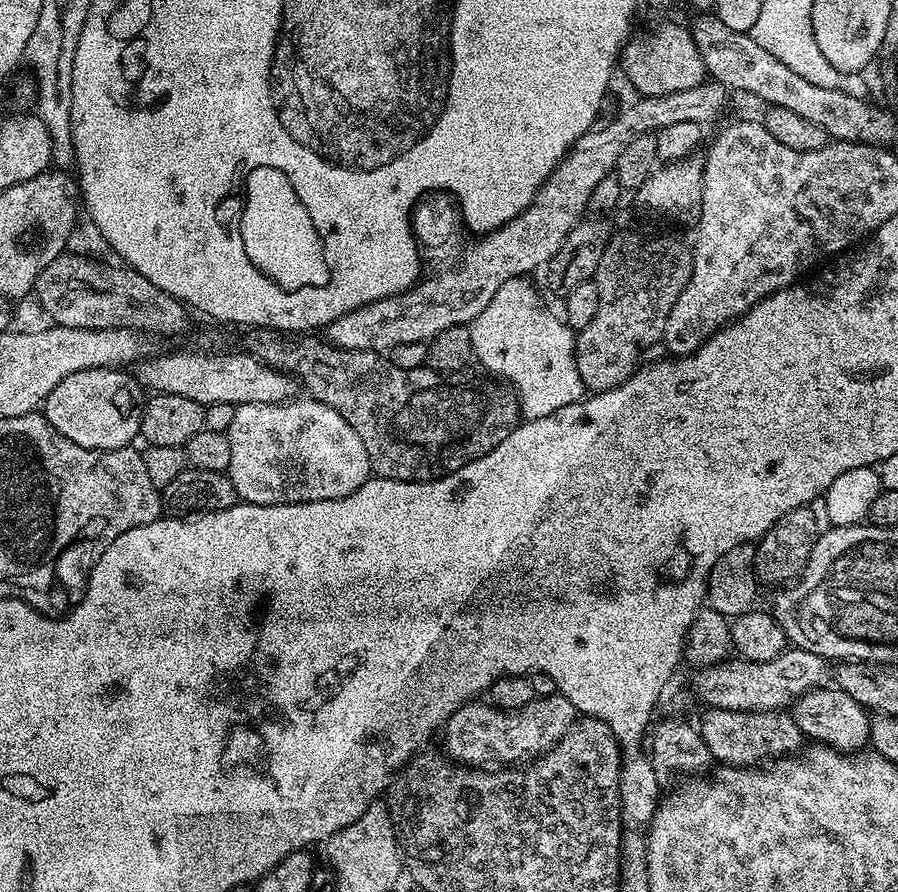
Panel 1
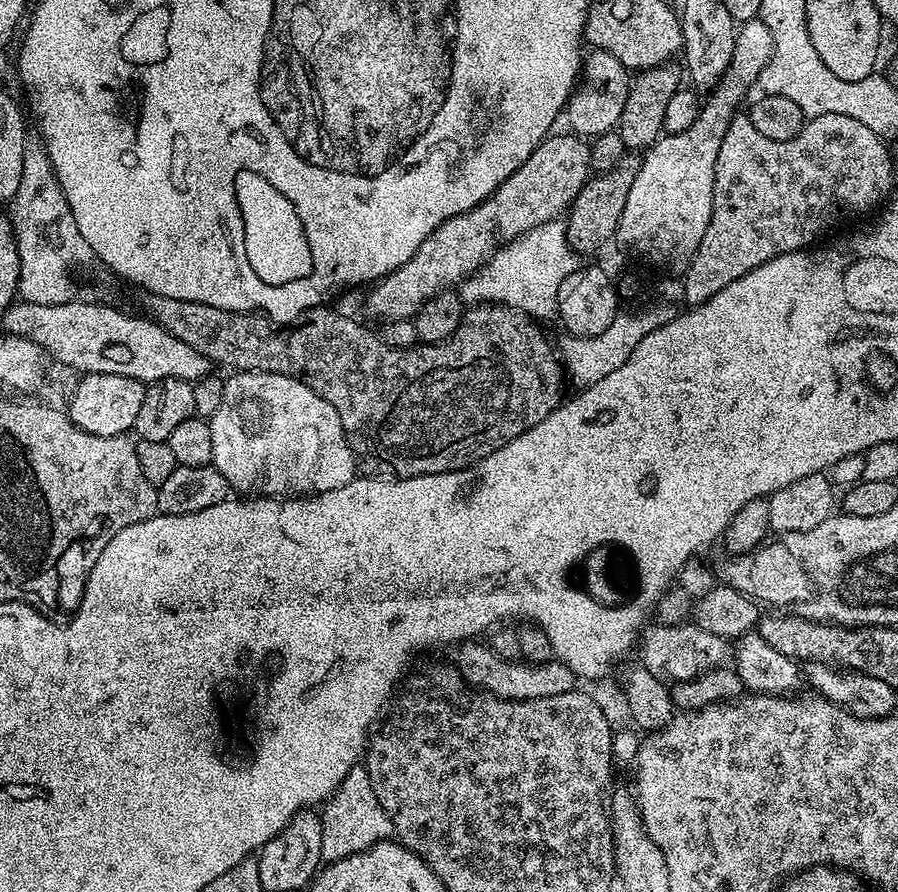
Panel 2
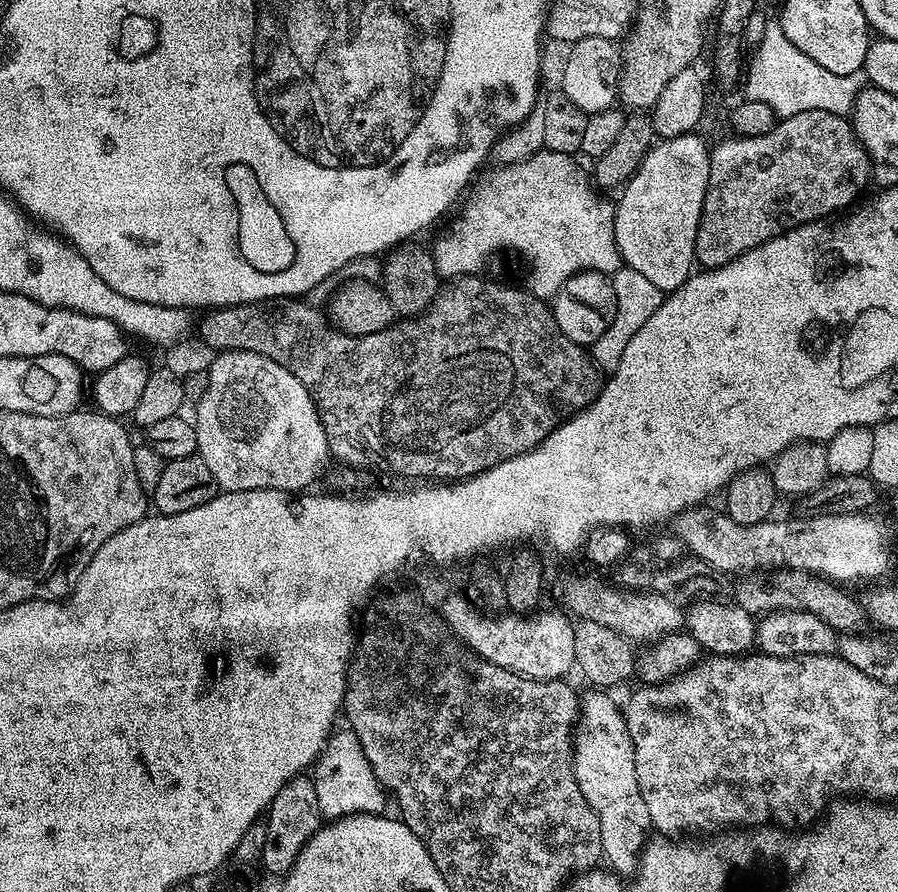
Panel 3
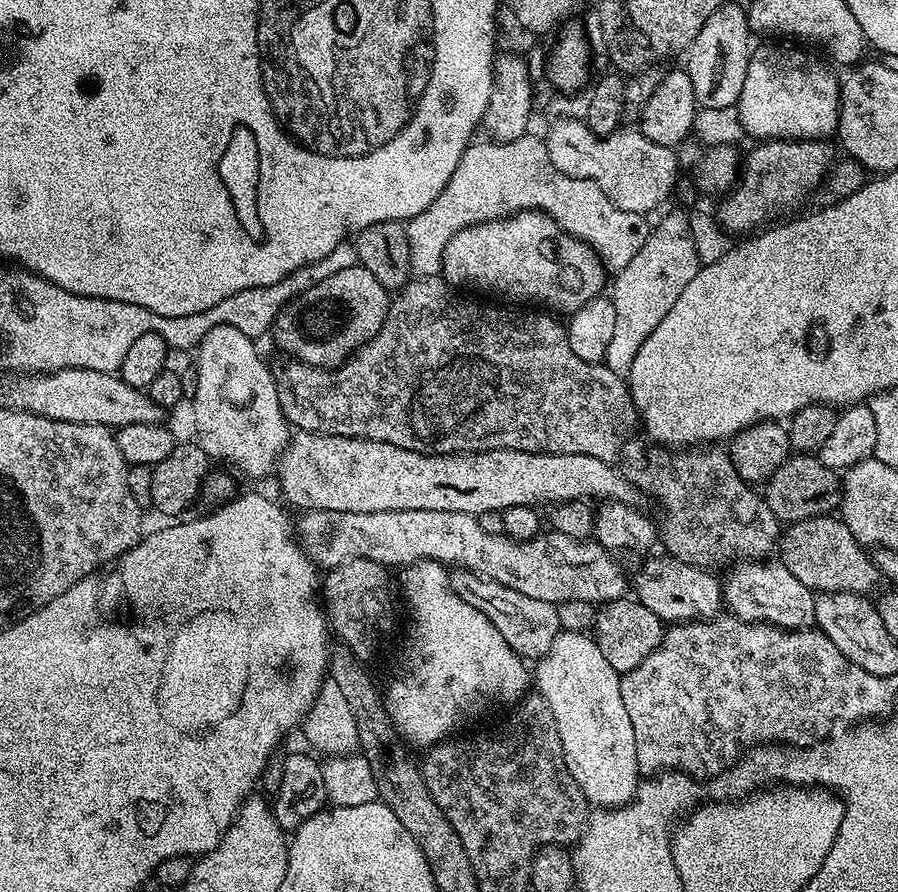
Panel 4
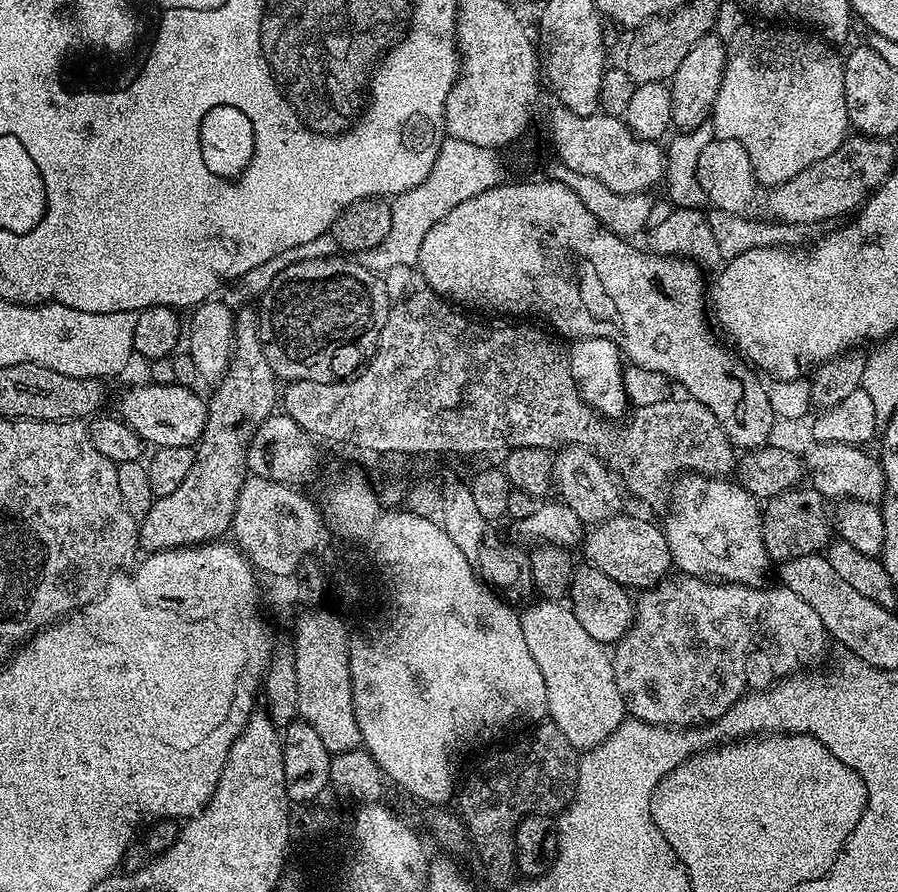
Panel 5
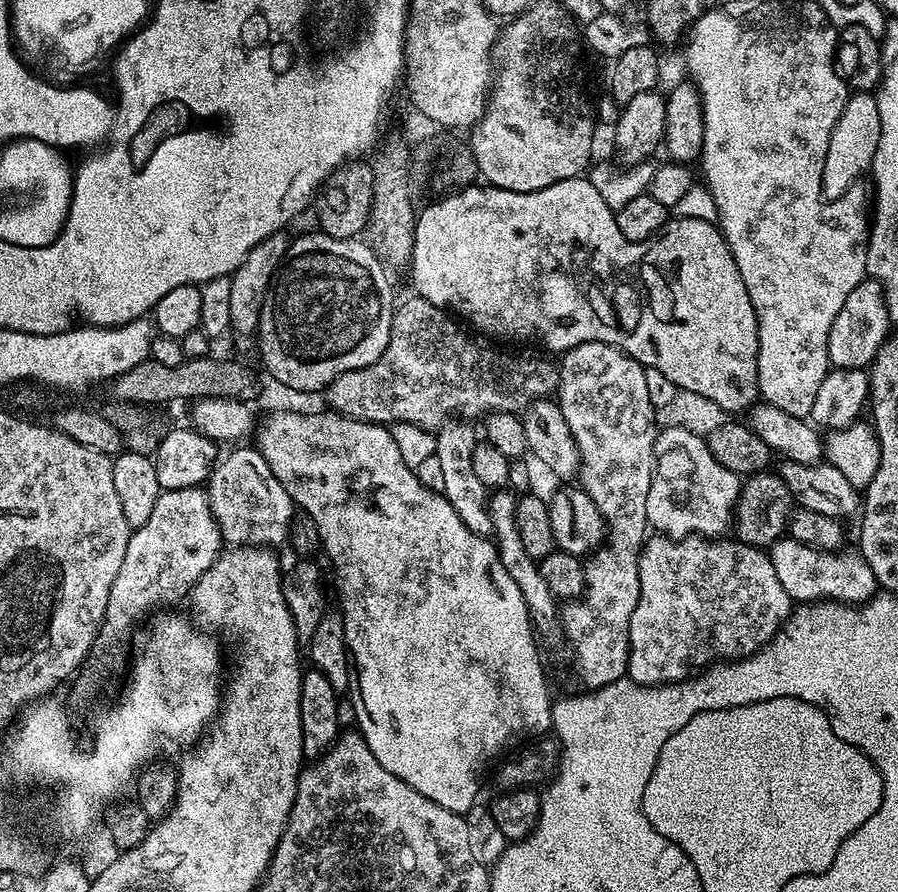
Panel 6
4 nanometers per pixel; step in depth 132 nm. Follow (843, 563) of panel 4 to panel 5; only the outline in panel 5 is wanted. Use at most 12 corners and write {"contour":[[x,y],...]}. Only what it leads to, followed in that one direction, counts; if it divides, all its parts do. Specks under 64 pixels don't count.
{"contour":[[811,486],[763,509],[772,562],[823,553],[834,536],[825,497]]}

